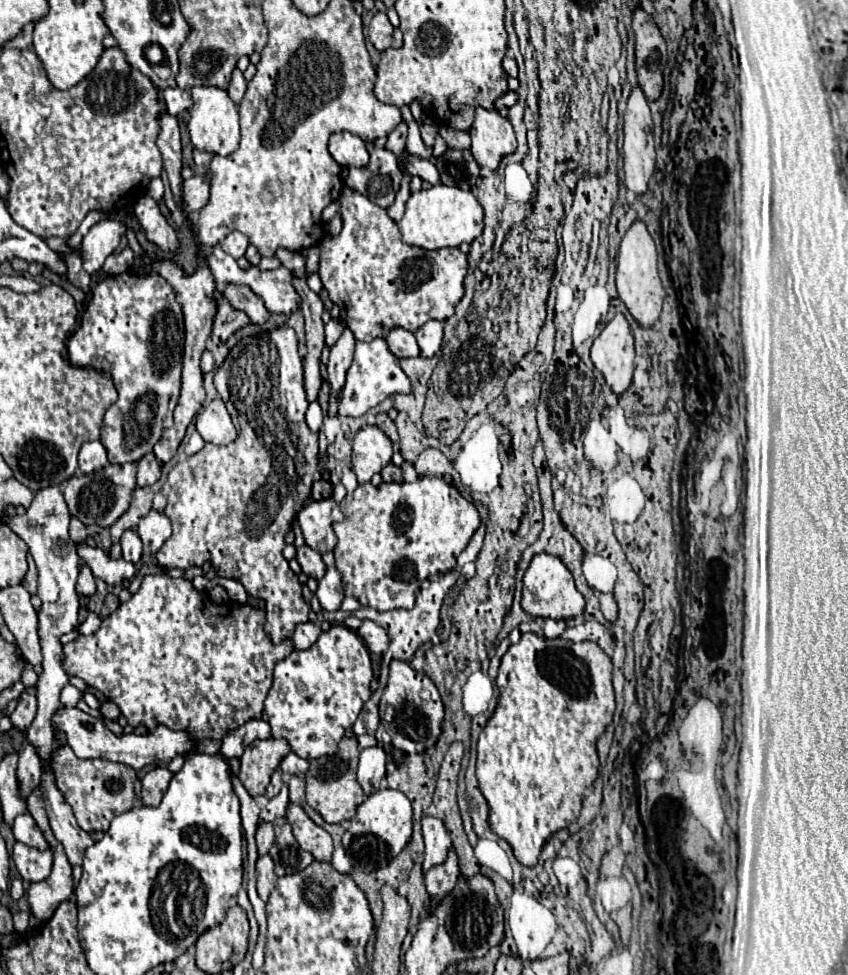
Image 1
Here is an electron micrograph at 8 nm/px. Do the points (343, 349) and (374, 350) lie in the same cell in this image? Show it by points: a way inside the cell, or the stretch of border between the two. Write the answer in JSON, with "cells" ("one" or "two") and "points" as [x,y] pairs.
{"cells":"two","points":[[338,414],[338,406],[340,405],[342,386],[345,386],[346,374],[349,370],[349,367],[352,365],[356,341]]}

